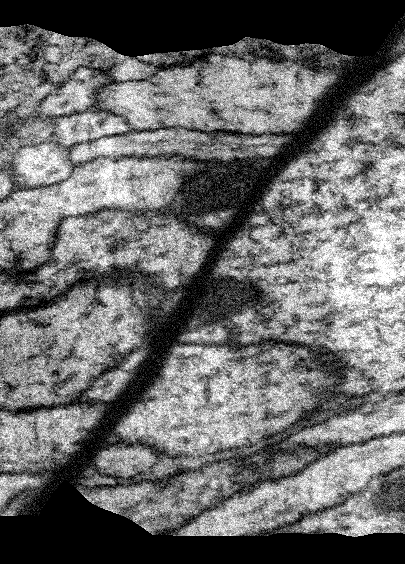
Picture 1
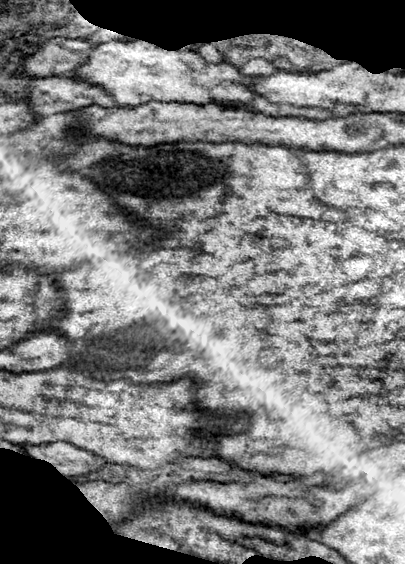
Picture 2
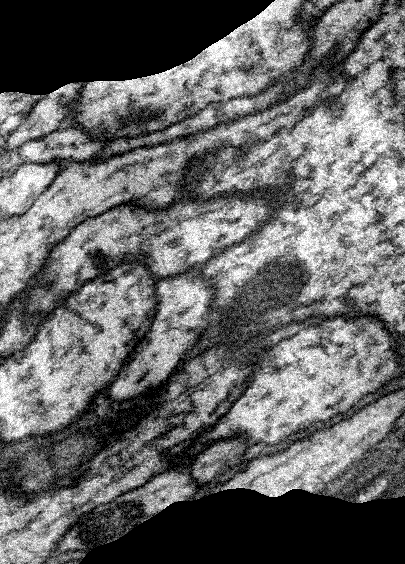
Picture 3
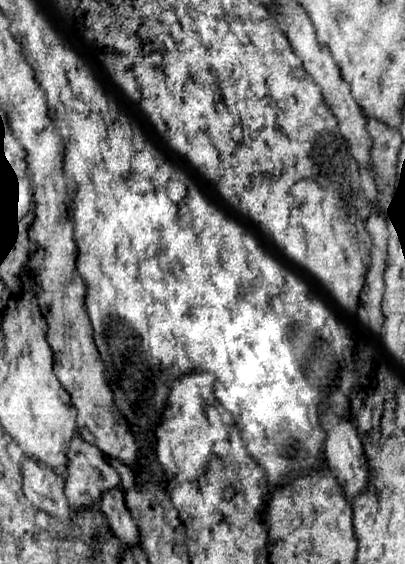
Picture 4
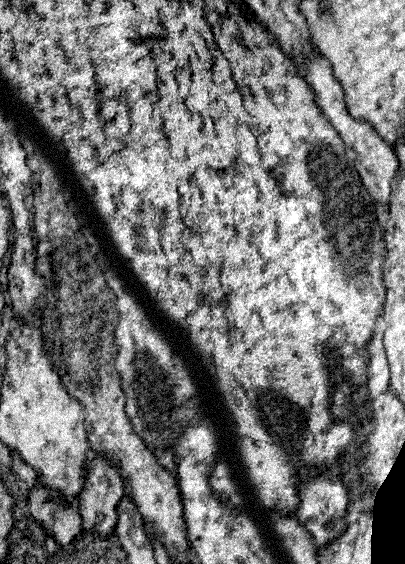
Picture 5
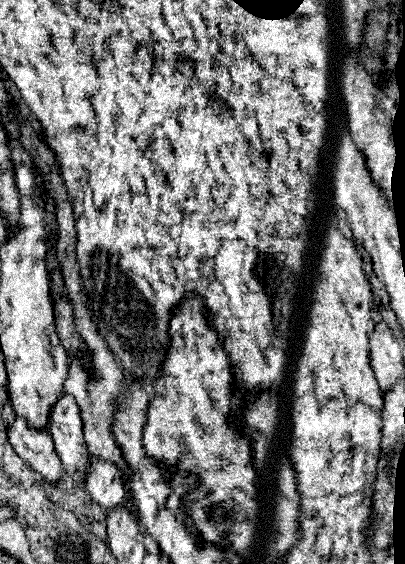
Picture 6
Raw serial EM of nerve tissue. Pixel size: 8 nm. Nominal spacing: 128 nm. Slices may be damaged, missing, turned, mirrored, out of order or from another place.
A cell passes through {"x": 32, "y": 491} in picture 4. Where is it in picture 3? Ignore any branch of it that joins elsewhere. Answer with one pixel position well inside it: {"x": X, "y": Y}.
{"x": 48, "y": 114}

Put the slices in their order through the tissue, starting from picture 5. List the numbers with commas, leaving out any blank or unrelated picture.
5, 4, 2, 6, 1, 3

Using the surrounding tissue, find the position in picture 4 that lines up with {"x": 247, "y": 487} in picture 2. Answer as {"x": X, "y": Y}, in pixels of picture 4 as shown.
{"x": 369, "y": 205}

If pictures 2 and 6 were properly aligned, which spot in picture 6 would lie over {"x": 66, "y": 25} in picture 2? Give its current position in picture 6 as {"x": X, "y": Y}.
{"x": 12, "y": 476}

